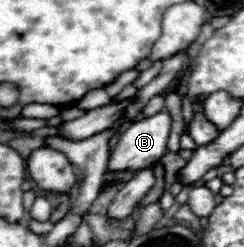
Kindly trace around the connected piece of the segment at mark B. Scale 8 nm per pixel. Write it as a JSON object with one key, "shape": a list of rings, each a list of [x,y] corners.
{"shape":[[[159,112],[151,118],[129,124],[119,136],[115,150],[111,152],[109,172],[139,172],[153,166],[167,152],[167,138],[171,130],[169,112]]]}

